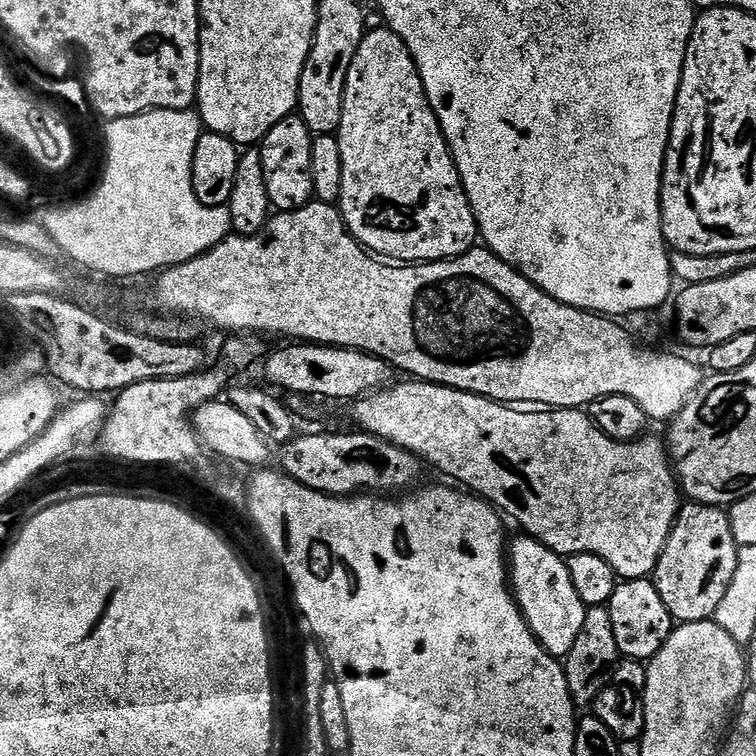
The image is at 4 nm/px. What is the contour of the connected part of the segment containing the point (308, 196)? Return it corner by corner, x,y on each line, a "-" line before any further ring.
293,114
278,122
278,126
274,126
259,145
262,170
265,171
266,193
269,194
269,202
276,212
293,212
313,203
314,178
310,170
313,135
299,114

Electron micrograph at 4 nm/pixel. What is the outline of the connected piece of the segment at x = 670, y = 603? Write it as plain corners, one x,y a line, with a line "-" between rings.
688,502
676,515
672,533
656,563
654,583
665,602
673,621
681,624
702,622
715,617
730,582
734,582
734,570
742,549
734,520
723,507
714,504

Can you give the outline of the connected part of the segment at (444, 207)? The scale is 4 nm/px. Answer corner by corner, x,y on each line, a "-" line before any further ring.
379,26
373,30
365,31
364,40
360,44
358,54
354,54
354,62
348,71
346,86
344,87
344,101
342,102
342,122
338,129
338,139
342,150
342,194
338,201
341,216
344,217
344,225
352,233
359,244
364,245
369,253
380,258
387,258
392,262
431,262
434,260
451,260
464,255
471,250
478,240
476,219
472,213
470,202
464,193
464,187
460,181
460,175
456,169
456,163
452,161
452,152
448,149
446,138
440,129
438,118
426,98
426,90
422,86
422,78
416,69
414,58
402,42
398,34
394,34
391,28

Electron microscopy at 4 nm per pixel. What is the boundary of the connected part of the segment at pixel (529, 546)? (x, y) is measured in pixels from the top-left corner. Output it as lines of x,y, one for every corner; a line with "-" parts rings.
520,534
516,541
510,544
510,587
516,598
520,613
526,618
530,630
538,638
538,642
557,658
563,658
574,650
574,642
578,642
578,634
582,634
582,626
586,622
589,607
578,598
578,590
574,590
574,582
570,579
568,561
554,550
547,548
535,536

